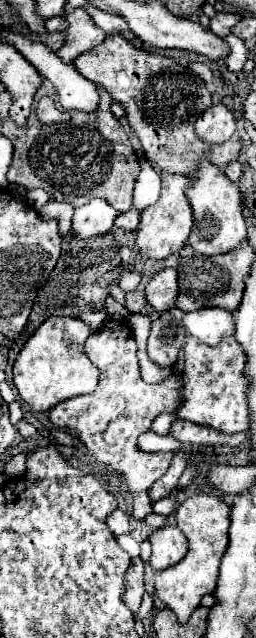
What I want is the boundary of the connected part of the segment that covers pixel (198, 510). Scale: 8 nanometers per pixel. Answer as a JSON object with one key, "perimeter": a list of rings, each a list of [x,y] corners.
{"perimeter":[[[198,494],[186,498],[176,510],[176,524],[190,542],[190,550],[184,560],[172,568],[156,572],[156,596],[168,606],[180,622],[186,622],[194,608],[200,606],[202,596],[216,590],[220,558],[228,546],[230,506],[214,494]]]}

